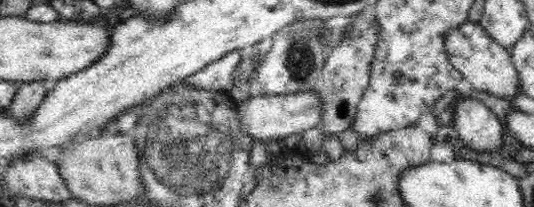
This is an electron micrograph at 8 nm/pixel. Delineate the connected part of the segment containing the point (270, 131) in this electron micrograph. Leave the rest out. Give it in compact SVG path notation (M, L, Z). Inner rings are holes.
M318 90L286 95L254 94L247 101L236 104L242 132L252 139L252 143L279 141L288 135L303 134L307 129L316 127L322 118L322 104Z

